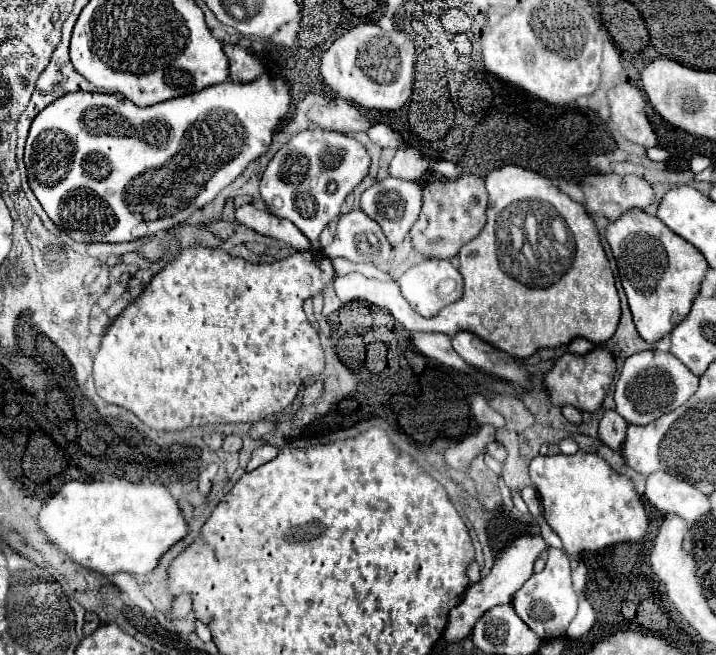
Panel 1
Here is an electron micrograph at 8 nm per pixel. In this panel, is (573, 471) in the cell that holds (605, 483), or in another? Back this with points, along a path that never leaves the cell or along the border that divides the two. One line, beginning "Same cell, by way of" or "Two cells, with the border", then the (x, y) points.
Same cell, by way of (589, 483)

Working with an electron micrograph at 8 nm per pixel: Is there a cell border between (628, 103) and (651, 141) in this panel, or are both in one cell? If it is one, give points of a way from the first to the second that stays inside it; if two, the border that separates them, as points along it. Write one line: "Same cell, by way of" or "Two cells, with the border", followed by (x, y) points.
Same cell, by way of (639, 122)

